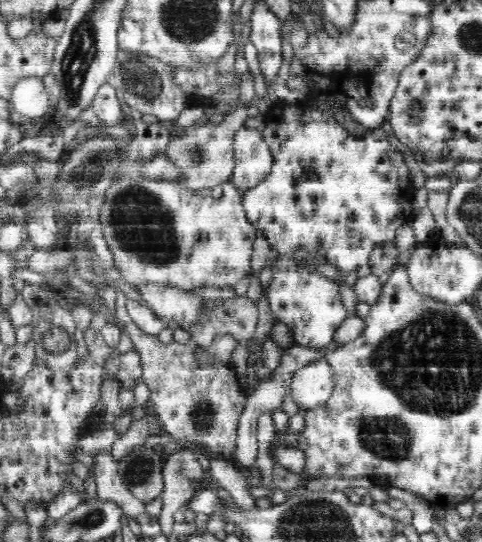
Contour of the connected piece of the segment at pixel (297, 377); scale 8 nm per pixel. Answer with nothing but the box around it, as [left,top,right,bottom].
[289,357,334,410]

